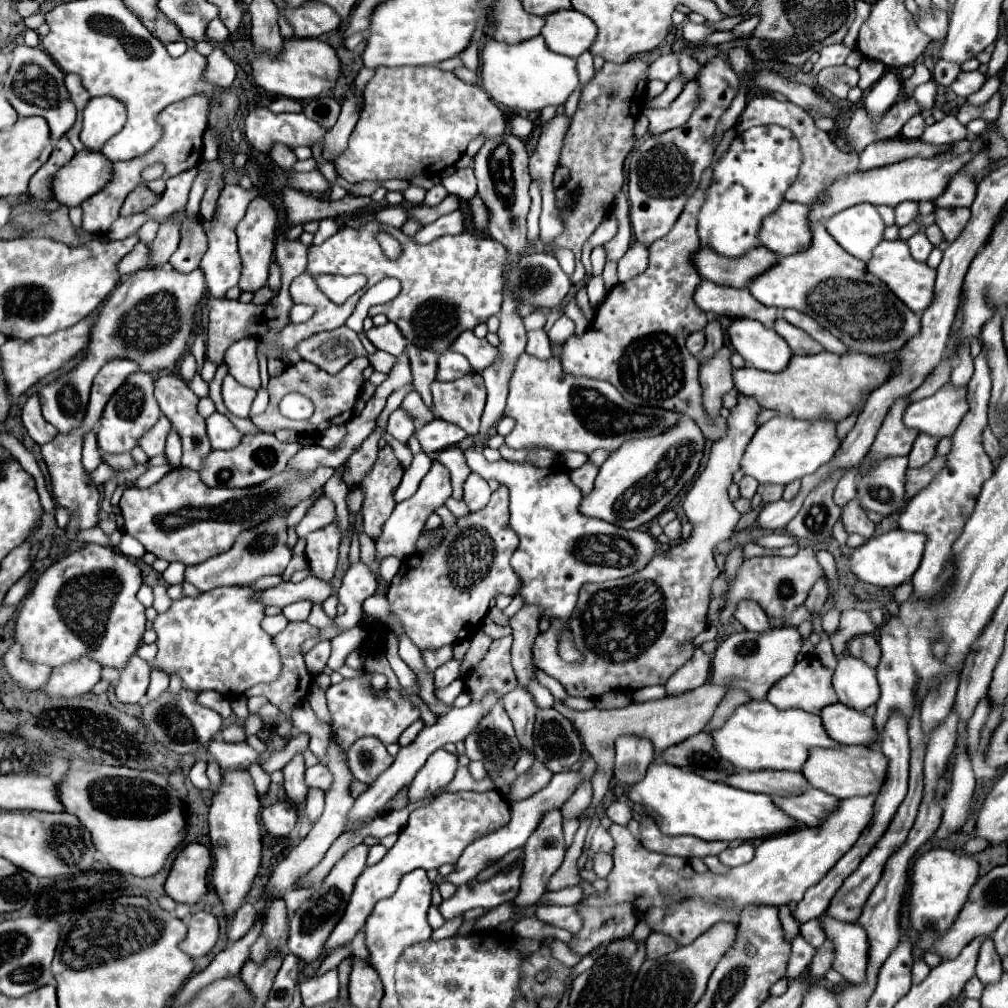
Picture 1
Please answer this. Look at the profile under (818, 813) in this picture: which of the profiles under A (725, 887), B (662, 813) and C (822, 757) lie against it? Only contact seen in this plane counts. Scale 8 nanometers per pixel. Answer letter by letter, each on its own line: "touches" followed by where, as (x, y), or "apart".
A: touches (823, 819)
B: touches (784, 812)
C: touches (825, 792)

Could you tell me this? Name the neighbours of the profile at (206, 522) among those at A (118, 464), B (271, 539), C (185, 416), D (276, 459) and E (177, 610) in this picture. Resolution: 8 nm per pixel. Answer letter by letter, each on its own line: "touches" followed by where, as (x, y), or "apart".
A: apart
B: touches (237, 535)
C: touches (190, 469)
D: touches (238, 487)
E: apart

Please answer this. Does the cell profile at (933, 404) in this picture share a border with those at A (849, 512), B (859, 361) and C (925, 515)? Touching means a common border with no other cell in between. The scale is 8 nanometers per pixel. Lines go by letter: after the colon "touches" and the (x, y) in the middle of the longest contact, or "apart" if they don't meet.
A: apart
B: apart
C: touches (965, 413)

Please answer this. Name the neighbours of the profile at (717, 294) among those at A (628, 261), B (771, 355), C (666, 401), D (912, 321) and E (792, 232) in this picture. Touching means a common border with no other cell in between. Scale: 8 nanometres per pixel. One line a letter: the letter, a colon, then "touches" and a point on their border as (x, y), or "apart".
A: apart
B: touches (753, 319)
C: touches (694, 300)
D: touches (760, 301)
E: apart

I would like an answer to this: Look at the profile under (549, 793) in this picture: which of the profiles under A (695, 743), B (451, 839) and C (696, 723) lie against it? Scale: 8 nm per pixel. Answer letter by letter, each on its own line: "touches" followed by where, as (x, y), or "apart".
A: apart
B: touches (486, 834)
C: touches (595, 762)

